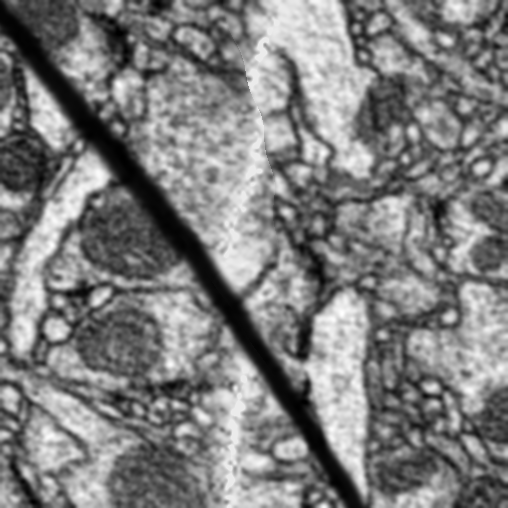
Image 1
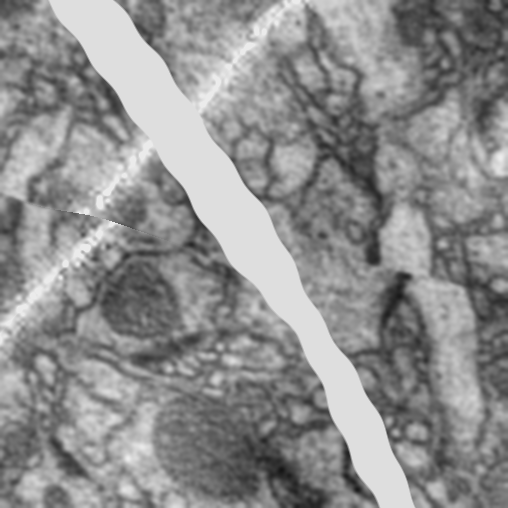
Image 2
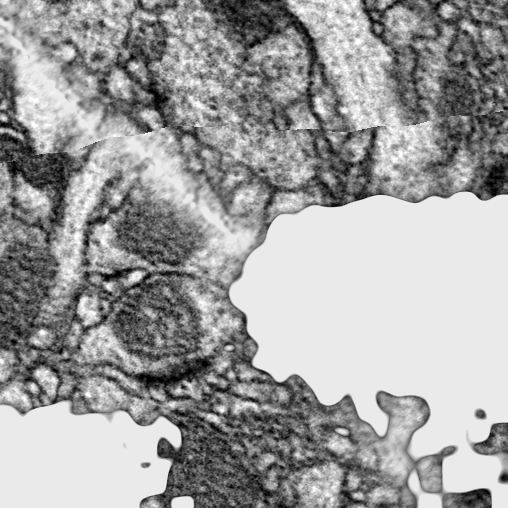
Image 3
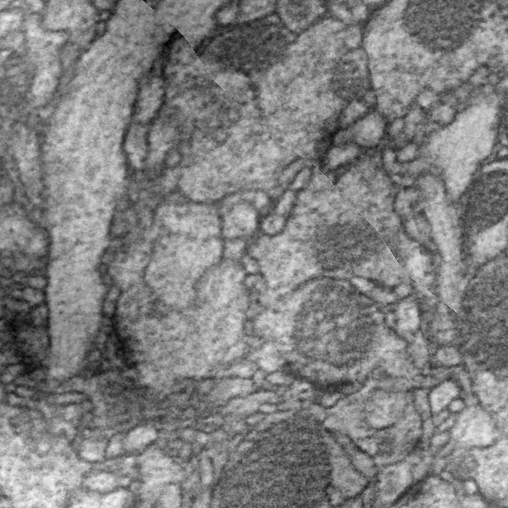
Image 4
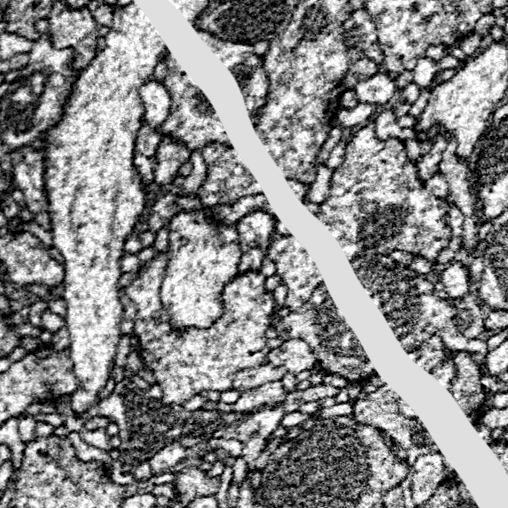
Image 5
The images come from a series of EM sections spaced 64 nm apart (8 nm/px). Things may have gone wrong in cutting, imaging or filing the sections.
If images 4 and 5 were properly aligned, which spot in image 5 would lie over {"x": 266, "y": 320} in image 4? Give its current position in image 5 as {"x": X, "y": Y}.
{"x": 289, "y": 321}

